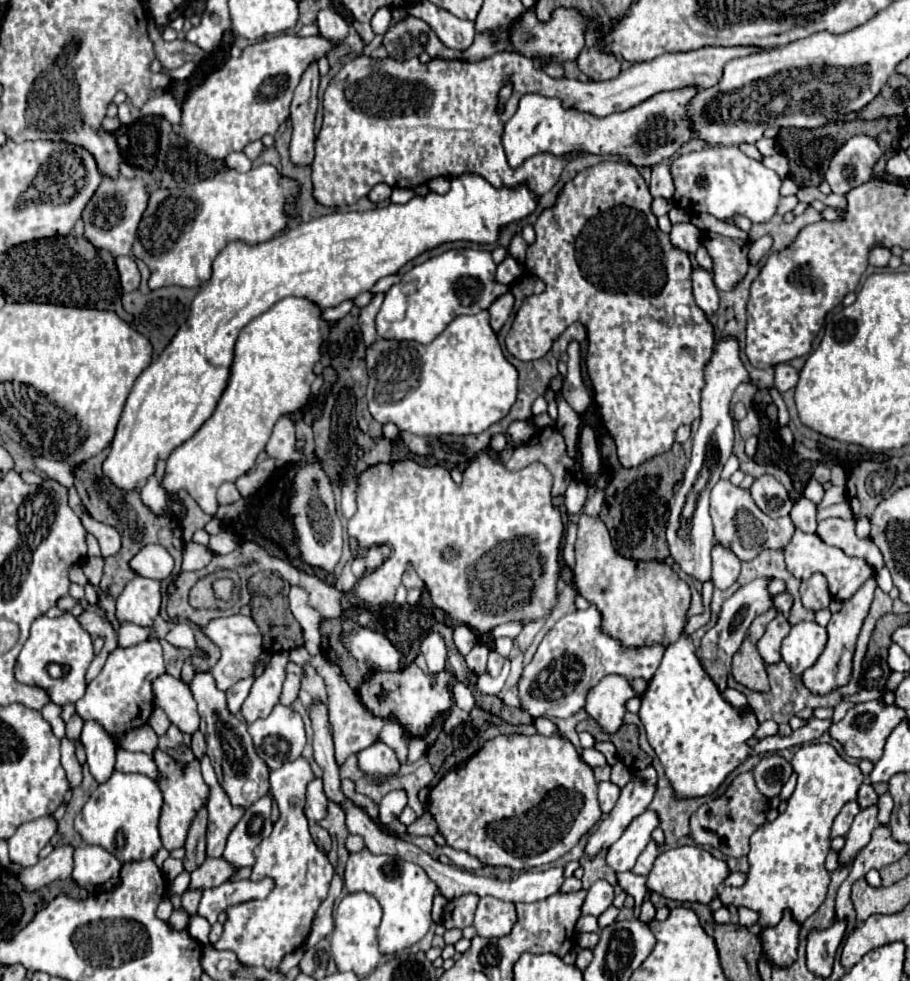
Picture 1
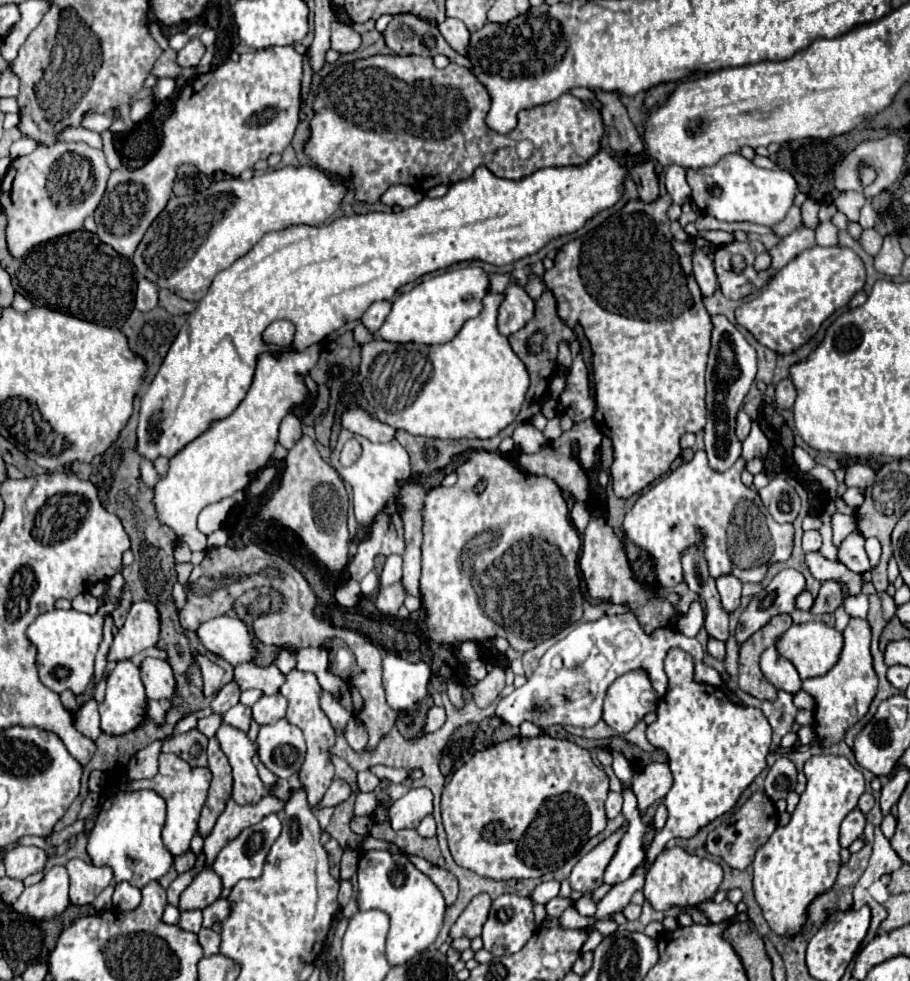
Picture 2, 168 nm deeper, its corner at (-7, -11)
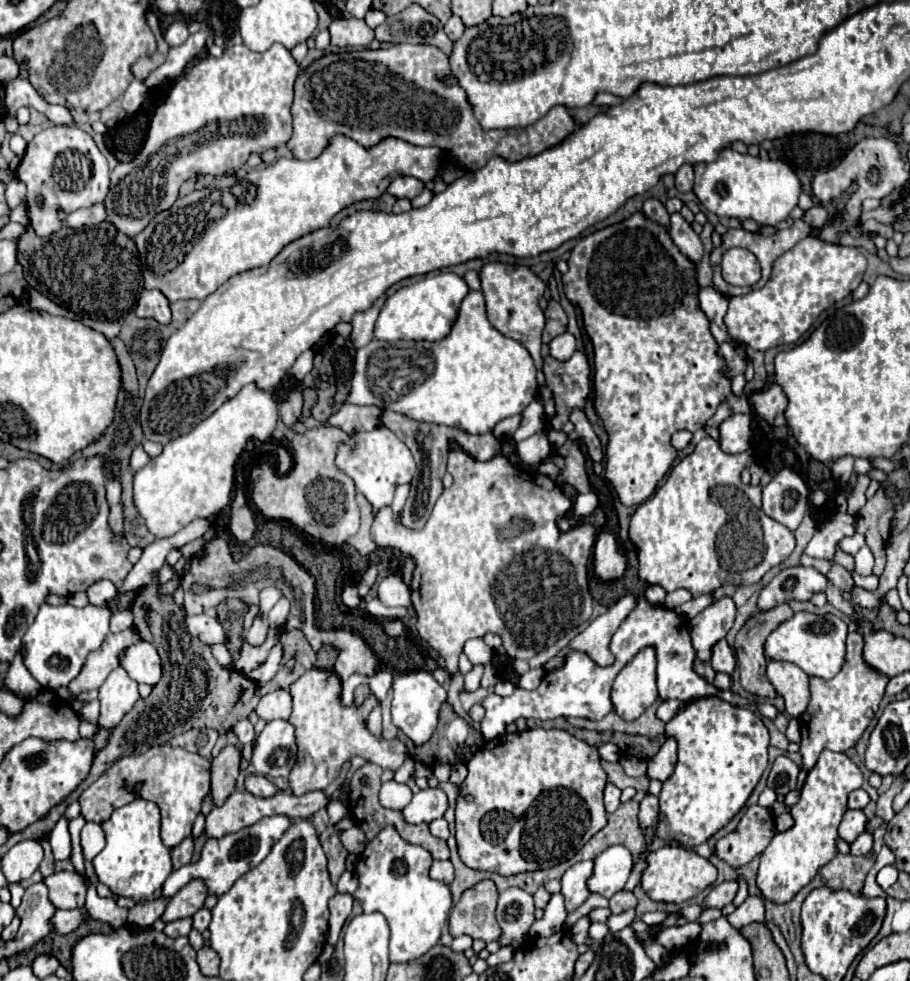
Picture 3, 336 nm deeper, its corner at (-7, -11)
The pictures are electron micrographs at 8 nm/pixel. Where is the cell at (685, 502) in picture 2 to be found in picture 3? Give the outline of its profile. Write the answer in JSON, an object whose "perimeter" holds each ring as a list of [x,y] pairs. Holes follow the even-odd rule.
{"perimeter":[[[704,437],[696,449],[692,451],[692,455],[686,455],[672,471],[670,475],[666,477],[664,485],[660,485],[656,489],[656,493],[652,497],[648,497],[638,509],[636,513],[632,515],[632,521],[630,521],[630,539],[634,541],[638,553],[638,576],[644,581],[648,581],[650,585],[660,585],[664,587],[666,591],[674,591],[674,589],[688,589],[692,593],[692,597],[700,597],[704,593],[712,593],[714,589],[722,587],[722,585],[752,585],[752,583],[758,583],[762,579],[762,575],[766,571],[770,571],[772,567],[780,565],[784,559],[788,559],[788,555],[794,551],[794,533],[790,529],[784,529],[784,525],[780,525],[778,521],[772,521],[760,507],[760,487],[752,487],[752,485],[744,485],[740,481],[740,473],[744,467],[750,467],[754,461],[752,461],[752,453],[738,453],[738,455],[726,455],[720,445],[712,439],[712,437]]]}

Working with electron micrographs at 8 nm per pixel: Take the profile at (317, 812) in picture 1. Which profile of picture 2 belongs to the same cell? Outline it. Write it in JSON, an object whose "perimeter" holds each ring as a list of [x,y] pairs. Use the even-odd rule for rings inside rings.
{"perimeter":[[[290,671],[286,675],[286,683],[282,685],[280,693],[284,697],[288,697],[288,711],[286,711],[286,719],[300,727],[304,731],[304,737],[306,737],[306,745],[308,745],[308,751],[306,751],[306,761],[300,769],[300,781],[302,781],[302,787],[306,789],[306,795],[308,795],[308,803],[310,807],[316,809],[316,805],[322,801],[328,785],[332,783],[334,779],[334,765],[330,763],[330,747],[334,743],[334,731],[332,731],[332,725],[328,721],[328,717],[322,713],[322,709],[318,707],[318,695],[320,695],[320,683],[316,679],[316,675],[312,673],[304,673],[304,671]]]}

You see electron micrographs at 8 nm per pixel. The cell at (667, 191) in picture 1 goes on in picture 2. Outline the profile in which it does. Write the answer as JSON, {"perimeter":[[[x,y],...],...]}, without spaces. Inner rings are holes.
{"perimeter":[[[670,165],[666,169],[666,191],[676,205],[690,201],[690,189],[686,183],[686,171],[680,165]]]}

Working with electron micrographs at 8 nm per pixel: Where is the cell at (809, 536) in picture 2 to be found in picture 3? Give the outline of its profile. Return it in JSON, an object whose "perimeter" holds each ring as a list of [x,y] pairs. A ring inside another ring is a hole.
{"perimeter":[[[838,513],[834,519],[826,521],[824,525],[818,527],[816,535],[810,539],[810,543],[806,545],[804,553],[808,557],[818,557],[818,559],[834,559],[836,553],[836,543],[846,537],[852,535],[856,531],[856,519],[848,513]]]}

